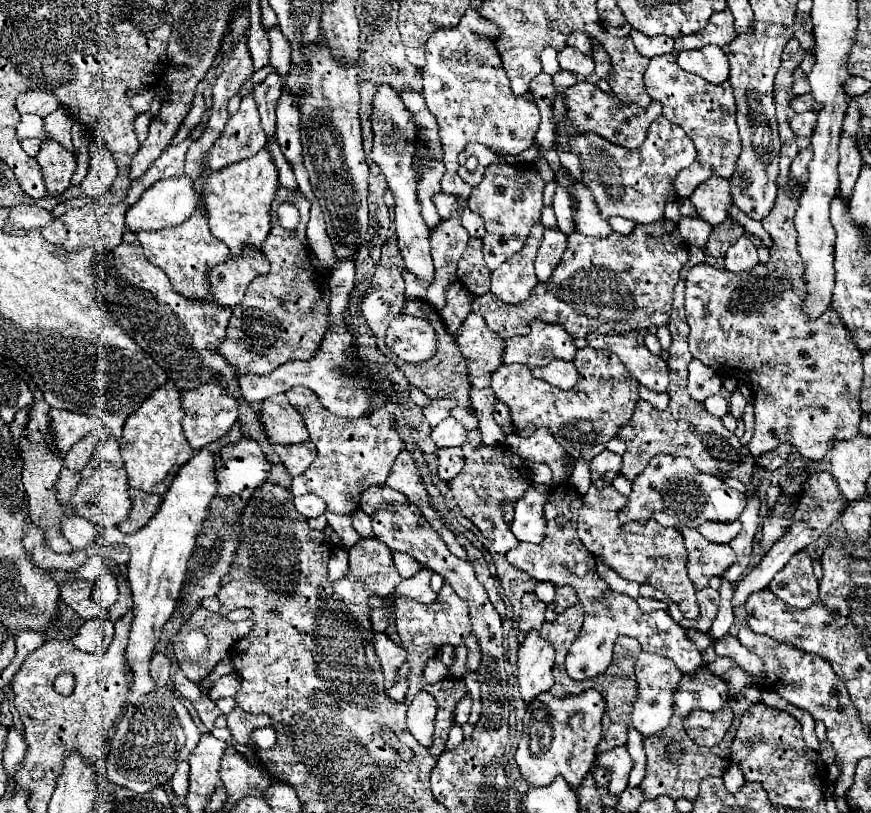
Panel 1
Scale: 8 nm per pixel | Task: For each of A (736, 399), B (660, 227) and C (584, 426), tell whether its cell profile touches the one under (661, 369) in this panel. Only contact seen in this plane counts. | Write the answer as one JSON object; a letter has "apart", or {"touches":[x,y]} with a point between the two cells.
{"A":"apart","B":{"touches":[615,334]},"C":{"touches":[619,360]}}

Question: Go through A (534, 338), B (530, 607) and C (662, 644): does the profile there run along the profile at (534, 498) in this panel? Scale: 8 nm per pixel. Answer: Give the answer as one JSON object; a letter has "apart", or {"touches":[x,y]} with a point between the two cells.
{"A":"apart","B":"apart","C":{"touches":[546,524]}}

